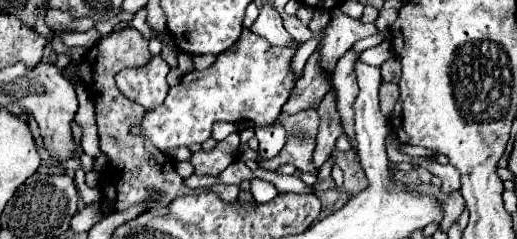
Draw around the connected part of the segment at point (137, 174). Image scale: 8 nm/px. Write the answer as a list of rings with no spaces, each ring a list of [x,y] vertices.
[[[124,28],[120,32],[114,32],[110,36],[104,36],[92,50],[88,50],[88,54],[84,56],[84,60],[78,64],[78,78],[74,80],[72,74],[68,74],[68,70],[64,70],[64,76],[70,78],[72,82],[84,82],[90,86],[90,90],[94,92],[94,106],[98,112],[98,136],[100,136],[100,148],[102,152],[110,158],[112,170],[102,170],[102,190],[110,190],[110,182],[114,184],[114,210],[124,212],[130,206],[136,204],[146,204],[146,210],[152,210],[156,206],[168,206],[174,198],[178,196],[186,196],[186,194],[202,194],[202,192],[214,192],[218,194],[226,204],[236,204],[238,198],[238,186],[228,186],[228,184],[216,184],[210,188],[196,188],[190,190],[188,186],[184,186],[182,176],[176,172],[172,160],[162,154],[156,152],[156,148],[152,148],[148,142],[144,142],[142,138],[136,138],[130,134],[130,124],[136,124],[140,120],[140,116],[144,114],[144,108],[132,100],[128,100],[126,96],[120,94],[120,90],[114,84],[114,76],[130,66],[138,66],[138,64],[148,64],[148,60],[152,58],[150,50],[148,50],[148,40],[136,30],[136,28]]]

